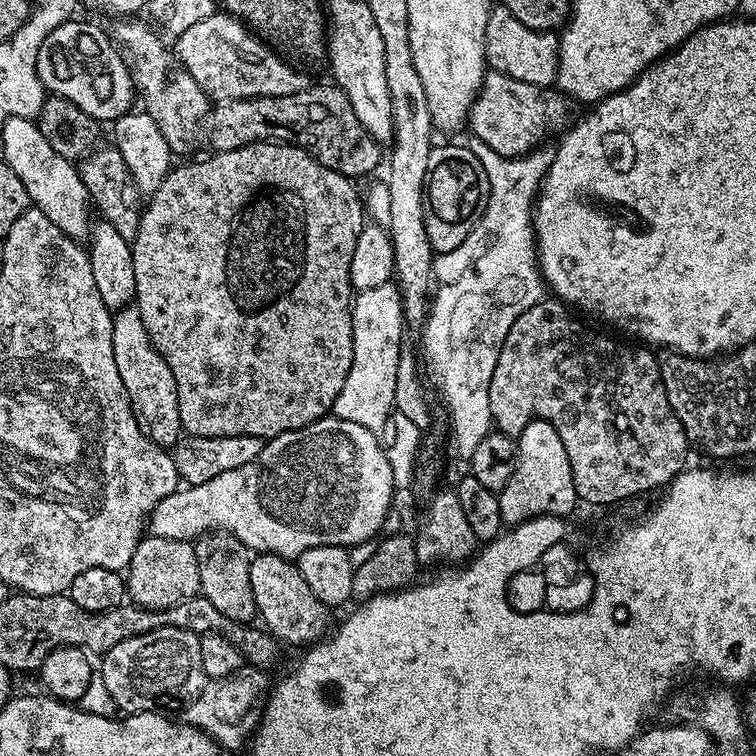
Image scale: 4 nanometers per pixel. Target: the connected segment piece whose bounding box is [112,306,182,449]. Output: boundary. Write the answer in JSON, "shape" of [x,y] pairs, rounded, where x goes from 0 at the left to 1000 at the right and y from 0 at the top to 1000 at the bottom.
{"shape":[[[177,405],[161,407],[149,417],[148,451],[151,452],[151,479],[156,484],[156,495],[169,517],[169,525],[188,574],[193,574],[193,579],[198,579],[198,585],[204,585],[210,593],[226,594],[241,577],[235,548],[235,511],[230,505],[230,495],[225,484],[220,484],[220,474],[214,474],[214,468],[209,468],[209,463],[201,455],[198,442],[193,437],[193,426],[188,426],[188,415],[181,407]]]}

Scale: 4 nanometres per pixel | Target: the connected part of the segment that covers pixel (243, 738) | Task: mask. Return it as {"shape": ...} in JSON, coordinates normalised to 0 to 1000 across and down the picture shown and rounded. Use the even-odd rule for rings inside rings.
{"shape":[[[320,878],[308,892],[294,897],[274,898],[262,923],[245,933],[241,942],[242,956],[265,963],[279,972],[283,980],[300,993],[321,991],[329,976],[343,962],[344,948],[353,931],[357,899],[348,885],[329,878]]]}

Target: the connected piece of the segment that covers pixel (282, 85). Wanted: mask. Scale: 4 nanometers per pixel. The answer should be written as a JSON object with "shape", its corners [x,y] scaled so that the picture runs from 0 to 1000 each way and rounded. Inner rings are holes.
{"shape":[[[288,13],[278,19],[278,24],[267,24],[258,34],[241,40],[241,45],[231,49],[230,73],[246,94],[254,99],[257,108],[269,119],[271,128],[282,134],[324,132],[337,127],[377,127],[403,122],[410,114],[410,104],[402,95],[396,95],[386,85],[380,85],[368,70],[360,65],[361,60],[353,52],[345,50],[337,41],[324,32],[316,22],[307,21],[298,13]]]}

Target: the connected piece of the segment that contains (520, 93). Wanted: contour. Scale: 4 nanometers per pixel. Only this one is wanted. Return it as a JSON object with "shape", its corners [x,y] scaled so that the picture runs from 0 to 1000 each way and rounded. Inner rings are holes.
{"shape":[[[646,93],[640,97],[640,107],[635,115],[635,122],[630,126],[630,132],[624,138],[624,144],[619,152],[618,168],[620,171],[624,169],[623,179],[628,184],[643,188],[643,193],[648,193],[648,198],[653,198],[669,209],[697,206],[710,193],[718,192],[714,189],[734,169],[742,168],[741,171],[745,171],[747,168],[746,157],[751,153],[750,136],[753,138],[753,134],[739,120],[731,119],[729,115],[713,116],[705,111],[685,108],[685,103],[675,103],[663,95]]]}

